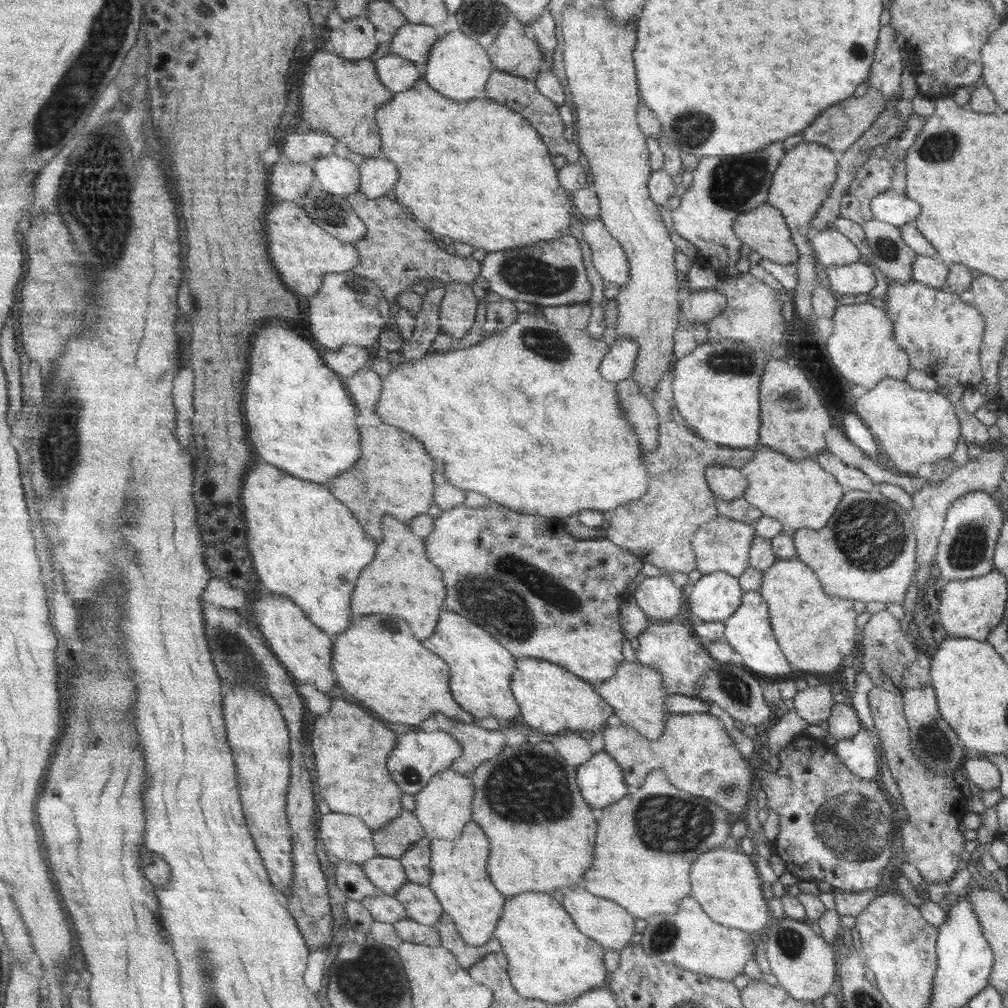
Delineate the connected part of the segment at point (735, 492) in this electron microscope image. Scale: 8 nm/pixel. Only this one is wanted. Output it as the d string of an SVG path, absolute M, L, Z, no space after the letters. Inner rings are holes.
M713 464L707 467L707 481L712 485L716 498L736 500L743 497L750 482L740 469Z

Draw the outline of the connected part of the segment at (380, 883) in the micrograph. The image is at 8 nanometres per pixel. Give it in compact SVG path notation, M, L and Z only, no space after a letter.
M378 855L364 865L367 875L384 893L397 896L400 889L408 884L409 876L401 859Z

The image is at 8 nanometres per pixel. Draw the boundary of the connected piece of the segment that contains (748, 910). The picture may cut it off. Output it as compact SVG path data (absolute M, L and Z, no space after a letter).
M726 847L710 850L704 854L704 858L698 858L694 872L692 872L692 884L694 884L694 898L704 904L704 910L716 922L722 926L732 926L749 933L758 933L770 922L768 917L769 906L762 898L762 884L756 872L754 862L746 853L732 852Z

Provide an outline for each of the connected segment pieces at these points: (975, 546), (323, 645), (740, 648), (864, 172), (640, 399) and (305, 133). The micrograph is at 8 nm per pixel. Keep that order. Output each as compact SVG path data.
M982 491L966 493L951 503L934 562L940 582L979 578L994 570L993 555L1005 519L1004 511L994 496Z
M263 591L260 597L251 601L258 628L264 634L272 650L279 659L292 671L292 677L304 684L313 683L324 692L336 688L334 674L334 640L327 631L322 630L308 616L300 604L289 596Z
M758 591L744 593L739 610L723 624L727 643L742 656L743 665L752 672L764 676L786 676L794 671L780 650L770 624L767 601Z
M890 154L868 158L856 171L854 180L840 202L840 218L853 220L860 225L874 218L871 200L892 187L893 161Z
M634 378L623 380L617 385L624 414L634 424L645 452L657 451L660 448L659 425L662 423L662 418L654 408L651 398Z
M306 125L296 127L294 132L284 138L286 142L283 154L291 161L304 164L314 163L316 160L332 156L339 140Z

